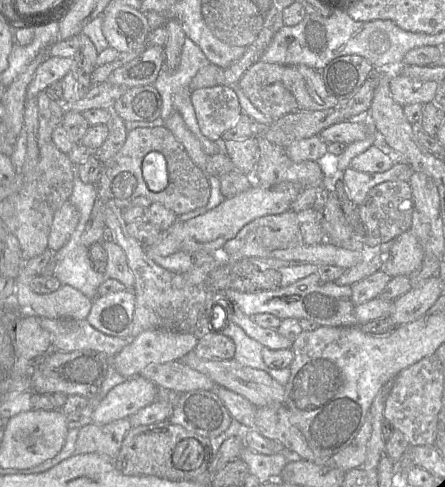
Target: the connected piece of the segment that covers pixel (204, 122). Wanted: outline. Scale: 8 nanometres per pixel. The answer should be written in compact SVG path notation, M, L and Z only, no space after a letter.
M226 85L193 90L191 103L201 133L214 142L236 124L242 113L235 91Z

